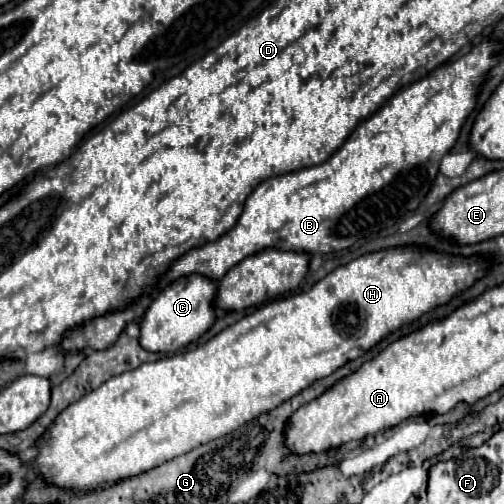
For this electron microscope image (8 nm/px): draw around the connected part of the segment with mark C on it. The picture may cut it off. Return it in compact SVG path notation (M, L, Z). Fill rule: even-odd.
M189 275L173 281L153 299L147 313L143 315L139 345L149 353L175 353L197 341L215 321L215 311L211 305L215 289L217 283L201 275Z

